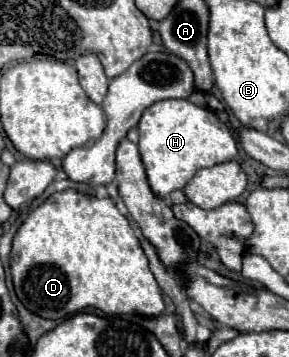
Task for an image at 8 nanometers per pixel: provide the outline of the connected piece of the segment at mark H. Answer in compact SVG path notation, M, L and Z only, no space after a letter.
M160 100L160 102L152 104L150 108L144 110L140 124L138 124L138 130L140 130L140 142L138 142L140 158L142 158L144 168L146 168L148 184L158 198L166 198L170 192L182 190L186 186L186 182L194 176L196 170L228 162L232 158L236 158L236 154L238 154L238 144L236 144L234 136L216 118L216 114L208 108L200 108L200 106L192 104L188 100Z

